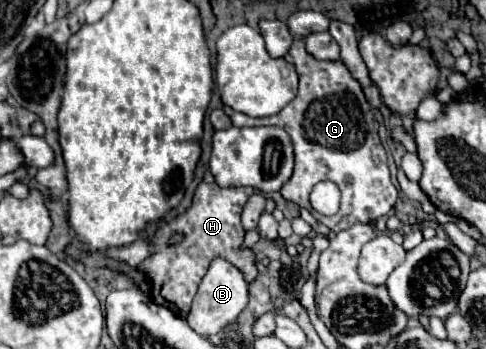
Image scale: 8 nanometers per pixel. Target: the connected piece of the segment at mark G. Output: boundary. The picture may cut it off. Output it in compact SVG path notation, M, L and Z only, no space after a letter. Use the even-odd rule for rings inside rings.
M295 39L285 55L299 75L297 97L287 103L277 115L253 119L225 107L237 127L259 127L277 125L285 129L293 141L295 169L293 177L281 187L281 195L313 213L317 221L327 225L331 231L347 229L355 223L371 223L389 211L397 203L397 187L391 183L387 151L377 135L379 123L373 109L369 107L363 89L343 61L315 61L305 49L303 39ZM319 181L333 181L341 191L341 207L335 215L325 217L317 213L309 203L309 193Z

